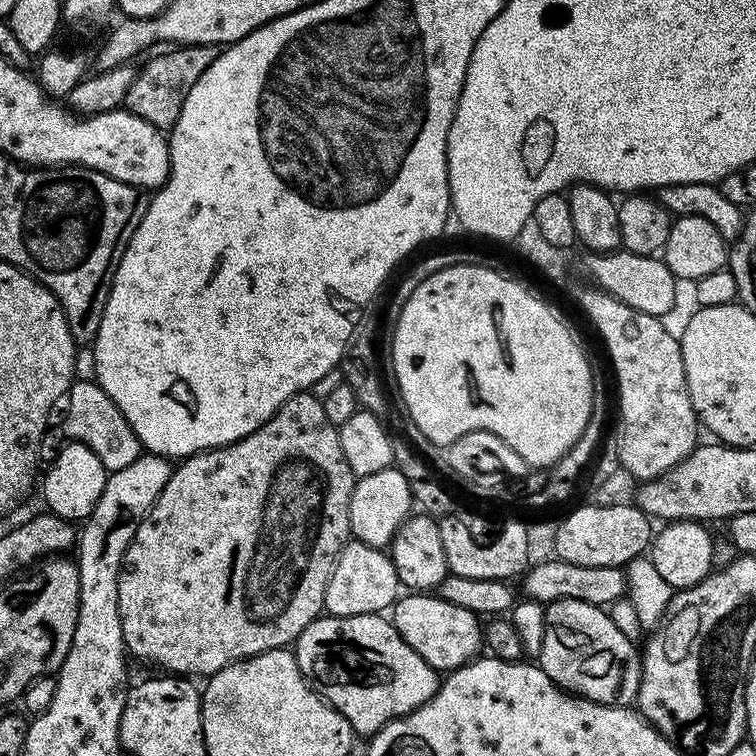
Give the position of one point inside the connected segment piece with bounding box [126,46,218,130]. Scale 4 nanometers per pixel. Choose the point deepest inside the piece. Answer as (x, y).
(157, 92)

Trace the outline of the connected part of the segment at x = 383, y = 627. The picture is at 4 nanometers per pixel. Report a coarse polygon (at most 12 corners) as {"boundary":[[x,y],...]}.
{"boundary":[[321,614],[305,680],[364,738],[421,708],[436,669],[380,614]]}

